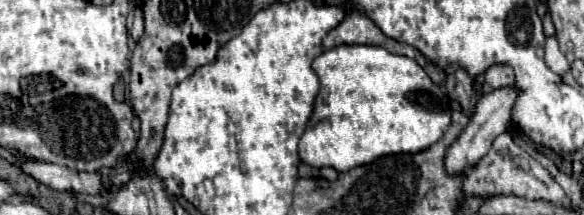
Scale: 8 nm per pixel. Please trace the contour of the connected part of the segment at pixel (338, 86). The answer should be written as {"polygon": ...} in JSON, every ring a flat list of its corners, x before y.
{"polygon":[[337,46,313,60,313,70,319,76,321,88,315,98,313,114,305,124,305,132,299,140,301,162,313,168,335,168,337,172,349,172,355,166,373,162,379,156,399,152,421,152,443,138,451,122,451,106,443,88,435,86,423,68,407,58,395,56,381,46]]}

